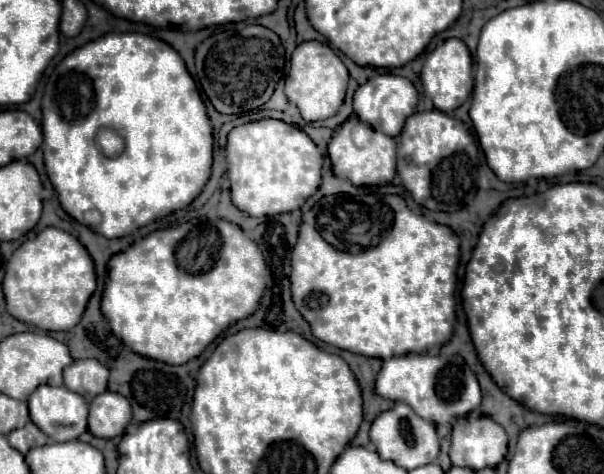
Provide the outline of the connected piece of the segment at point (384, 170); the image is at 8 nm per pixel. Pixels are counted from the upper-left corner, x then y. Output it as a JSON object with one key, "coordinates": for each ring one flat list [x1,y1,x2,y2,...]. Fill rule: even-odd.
{"coordinates":[[356,115,348,117,328,143,328,155,332,171,340,179,348,179,352,185,386,185,396,175,396,143,392,137,374,131,368,123,362,123]]}

